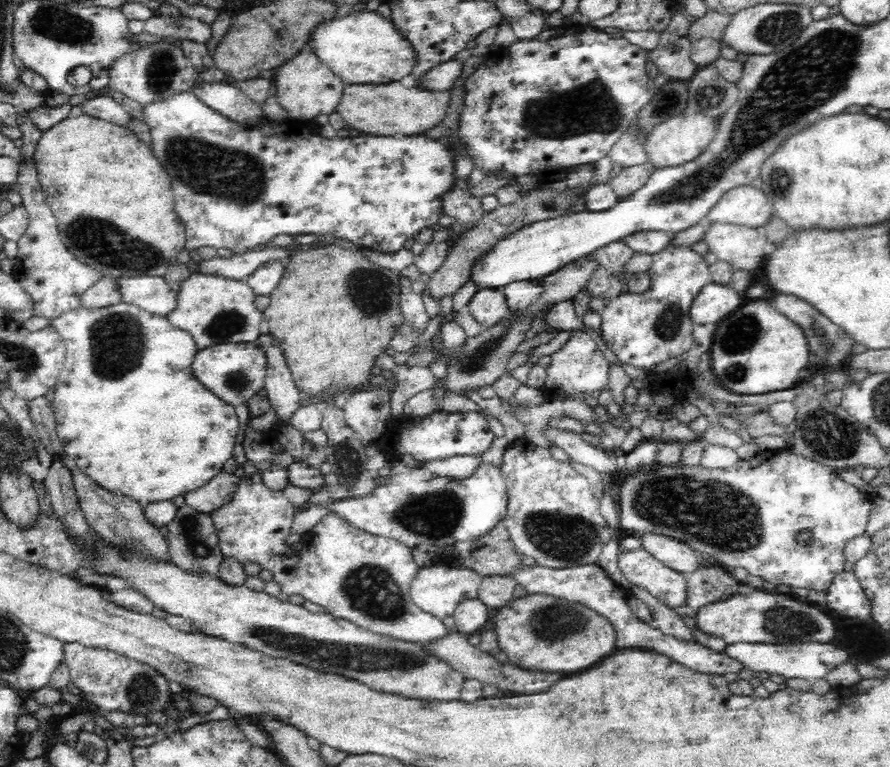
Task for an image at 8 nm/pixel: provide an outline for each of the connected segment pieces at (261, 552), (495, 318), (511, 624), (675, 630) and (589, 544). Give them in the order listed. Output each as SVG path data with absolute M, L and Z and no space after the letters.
M262 468L257 469L250 477L240 477L238 488L230 502L211 512L224 557L231 556L244 563L257 562L264 570L272 573L273 580L281 585L281 592L284 594L299 594L305 600L323 607L332 616L353 622L362 630L371 630L396 640L418 643L433 643L455 632L444 624L443 619L424 612L414 604L410 589L419 566L409 546L390 538L368 534L339 520L338 515L328 513L314 528L306 532L303 546L288 547L286 542L297 508L286 498L282 490L270 490L263 482L264 471Z
M503 287L479 288L467 305L474 319L485 329L498 324L509 312Z
M494 574L485 576L480 582L477 598L486 606L497 608L494 630L500 650L503 650L512 664L524 669L538 672L580 672L591 668L616 650L617 632L614 625L595 610L579 602L570 602L545 594L527 594L524 597L512 599L516 581L510 576Z
M630 582L628 586L630 594L645 602L652 613L652 624L658 627L664 634L670 634L678 640L695 640L694 628L688 627L682 617L673 609L662 604L658 598L652 596L643 586Z
M526 437L508 445L501 470L507 482L508 493L507 513L503 518L503 525L506 526L516 550L523 555L532 556L540 566L548 569L570 568L598 562L604 544L614 533L601 515L600 504L586 477L578 474L570 464L555 460L550 450L539 448Z

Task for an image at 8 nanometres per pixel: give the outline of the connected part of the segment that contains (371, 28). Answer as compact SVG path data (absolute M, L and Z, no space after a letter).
M360 10L351 12L340 19L330 19L326 22L318 22L310 32L307 50L312 52L318 62L330 68L342 82L346 84L366 84L394 82L410 74L410 70L416 64L416 58L412 46L408 42L401 42L394 32L394 23L386 17L382 17L376 11Z

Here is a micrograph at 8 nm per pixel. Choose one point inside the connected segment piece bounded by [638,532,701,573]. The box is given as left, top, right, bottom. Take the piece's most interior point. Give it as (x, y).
(678, 555)

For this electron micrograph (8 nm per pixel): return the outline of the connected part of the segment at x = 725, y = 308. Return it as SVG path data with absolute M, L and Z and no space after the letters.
M710 282L702 286L690 306L690 316L696 324L718 324L723 318L742 306L742 296L728 286Z

